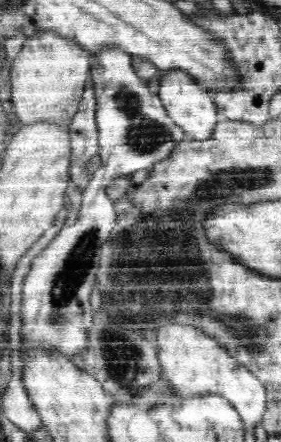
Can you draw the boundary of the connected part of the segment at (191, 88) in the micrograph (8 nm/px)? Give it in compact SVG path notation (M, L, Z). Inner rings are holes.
M184 70L161 73L160 91L158 91L157 95L166 108L168 115L177 126L180 126L185 131L187 137L198 141L211 138L215 131L215 125L220 119L218 107L216 107L212 93L204 87L198 86Z

